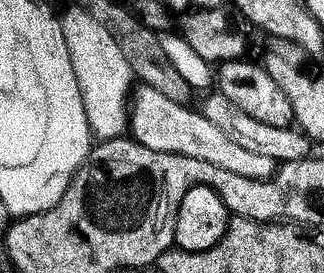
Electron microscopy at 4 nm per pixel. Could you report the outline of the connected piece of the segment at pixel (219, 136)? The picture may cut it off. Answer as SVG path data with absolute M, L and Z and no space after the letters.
M145 85L136 90L131 101L131 137L132 140L153 151L181 154L185 158L197 159L211 163L229 174L242 175L243 178L265 180L275 172L272 159L255 155L237 145L223 131L219 130L210 119L207 119L196 108L188 109L188 104L167 99L163 91L155 91L155 87Z

